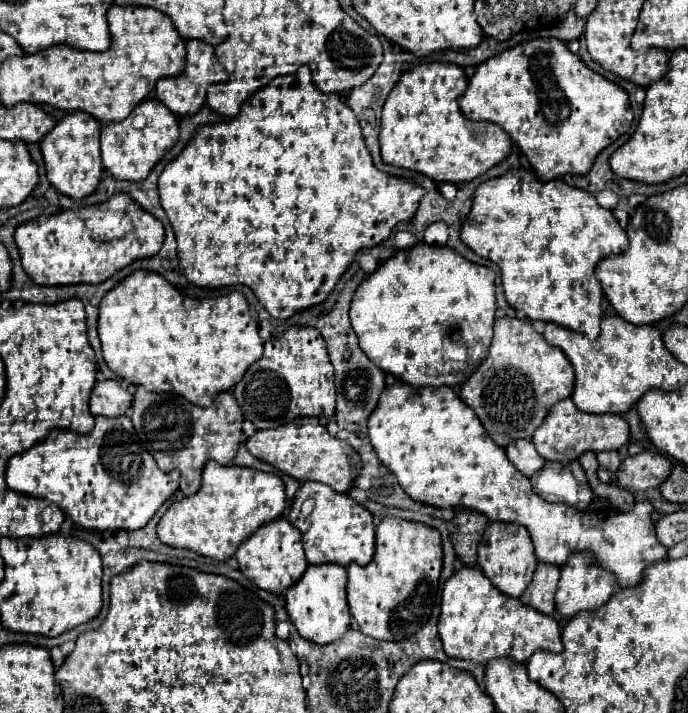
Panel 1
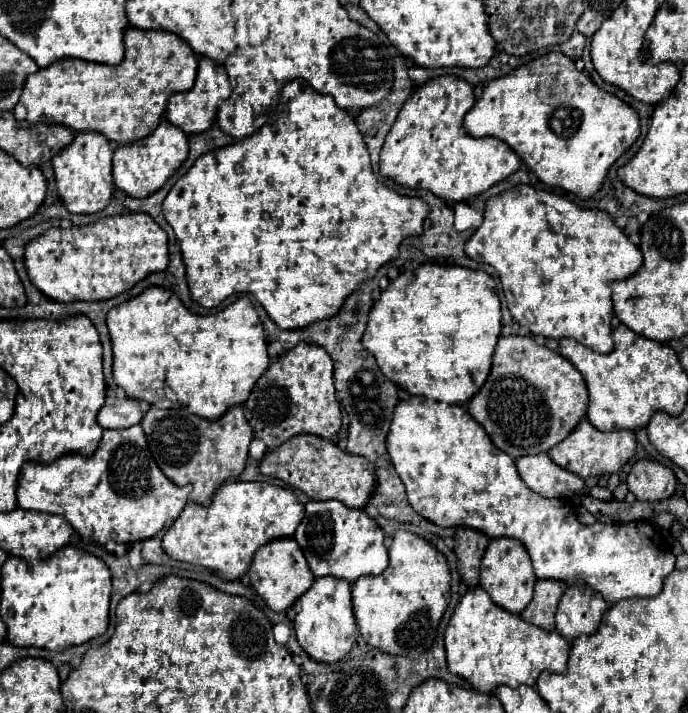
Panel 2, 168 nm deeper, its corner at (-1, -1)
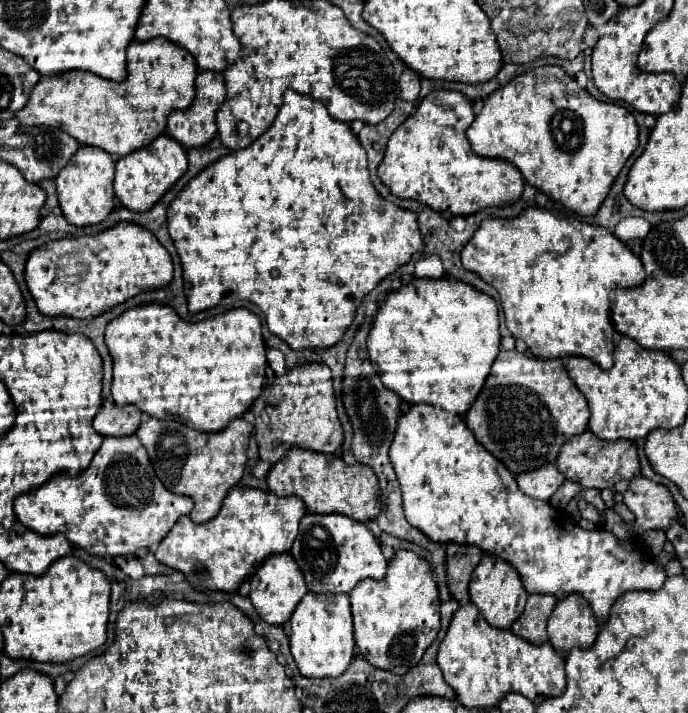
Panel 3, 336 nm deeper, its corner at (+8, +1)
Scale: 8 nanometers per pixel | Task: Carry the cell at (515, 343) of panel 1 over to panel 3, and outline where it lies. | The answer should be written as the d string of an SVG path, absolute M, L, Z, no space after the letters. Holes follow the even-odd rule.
M501 350L493 362L495 374L489 374L485 380L483 390L471 404L471 408L465 414L469 430L479 438L479 442L495 456L499 458L513 474L521 474L533 468L539 468L543 464L555 462L559 448L575 434L581 434L587 430L589 422L589 408L585 402L585 396L577 390L573 380L569 378L565 364L559 358L553 360L541 360L535 356L521 354L517 350Z

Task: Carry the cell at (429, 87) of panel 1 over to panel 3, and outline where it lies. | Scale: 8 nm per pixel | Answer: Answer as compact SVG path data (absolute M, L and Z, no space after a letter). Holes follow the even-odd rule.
M433 90L429 96L425 96L417 104L415 114L411 114L407 122L403 122L399 130L395 130L395 134L391 134L391 142L387 144L383 162L379 164L377 170L381 182L389 186L389 190L399 198L413 198L431 206L437 212L447 210L453 216L467 216L487 206L511 204L513 200L517 200L523 192L523 176L519 174L515 164L503 158L477 156L471 150L469 140L465 136L465 130L473 120L471 110L473 110L471 100L455 90Z

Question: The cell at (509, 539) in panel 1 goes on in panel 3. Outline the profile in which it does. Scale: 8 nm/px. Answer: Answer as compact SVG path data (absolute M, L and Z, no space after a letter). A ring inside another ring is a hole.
M483 554L479 566L475 568L475 574L471 574L471 586L469 586L471 602L481 610L487 622L495 628L509 628L523 612L527 590L517 574L517 570L507 564L507 560L501 560L493 554Z

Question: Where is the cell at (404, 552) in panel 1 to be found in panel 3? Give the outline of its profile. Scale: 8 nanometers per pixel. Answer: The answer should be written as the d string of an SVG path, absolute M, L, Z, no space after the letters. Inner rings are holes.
M395 550L395 556L387 564L385 578L367 578L359 582L359 586L351 590L349 598L353 610L355 644L361 656L375 668L405 674L421 660L423 652L439 632L441 600L431 564L411 550Z

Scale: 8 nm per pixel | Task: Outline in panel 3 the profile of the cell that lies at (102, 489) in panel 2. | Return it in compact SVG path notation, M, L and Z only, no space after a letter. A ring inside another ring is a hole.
M135 434L127 438L103 438L99 452L95 452L91 464L79 476L55 474L45 482L45 486L15 498L15 516L23 526L39 534L61 532L67 536L69 542L95 556L139 556L141 552L147 552L151 544L159 544L161 538L177 522L177 518L189 514L191 508L191 498L177 496L161 484L161 480L153 472L147 450Z

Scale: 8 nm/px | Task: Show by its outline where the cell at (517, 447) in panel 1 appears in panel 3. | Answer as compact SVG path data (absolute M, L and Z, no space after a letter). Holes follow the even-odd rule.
M555 464L541 466L539 470L529 470L527 474L519 474L515 478L517 478L519 488L527 496L537 498L537 500L545 500L545 502L555 494L555 490L563 484L563 480L566 480L558 468L555 468Z

